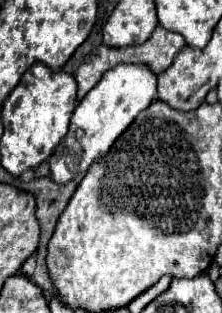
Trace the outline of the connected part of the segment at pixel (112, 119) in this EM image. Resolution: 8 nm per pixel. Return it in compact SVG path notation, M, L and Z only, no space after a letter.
M119 64L103 74L103 78L87 92L71 116L67 138L57 146L51 158L51 178L59 184L81 178L89 166L107 154L111 144L123 130L143 112L157 96L157 76L147 64Z

